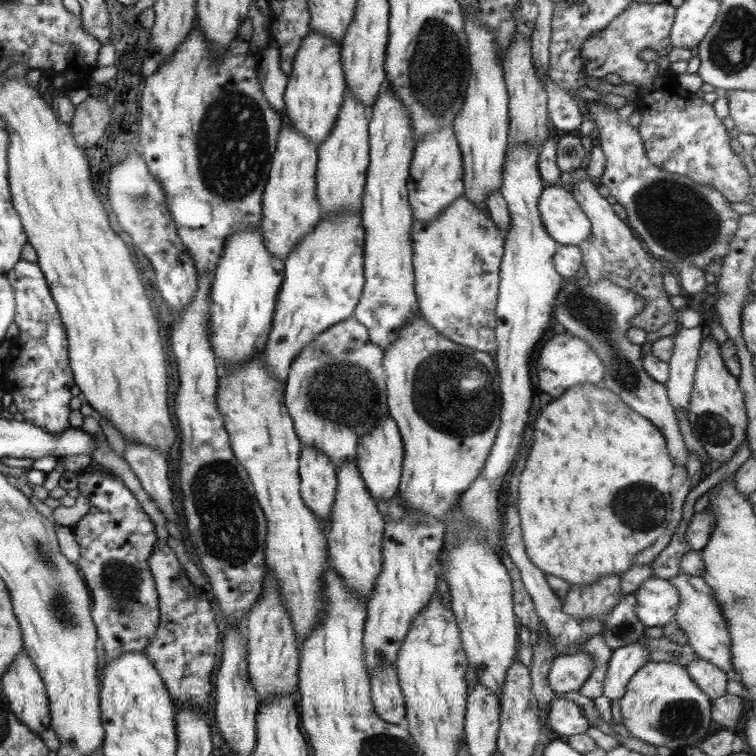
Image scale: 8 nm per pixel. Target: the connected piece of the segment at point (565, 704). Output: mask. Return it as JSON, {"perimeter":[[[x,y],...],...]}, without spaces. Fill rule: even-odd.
{"perimeter":[[[556,696],[549,702],[549,706],[546,723],[563,739],[586,733],[591,727],[583,710],[571,699]]]}

